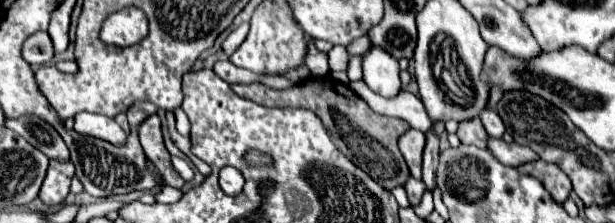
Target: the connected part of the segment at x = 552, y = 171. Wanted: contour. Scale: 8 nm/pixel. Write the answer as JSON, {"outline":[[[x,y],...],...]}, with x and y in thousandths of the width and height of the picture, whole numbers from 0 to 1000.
{"outline":[[[881,713],[875,722],[865,722],[865,731],[852,731],[842,749],[846,776],[855,776],[855,785],[865,785],[865,794],[875,794],[885,839],[891,848],[891,865],[907,901],[907,910],[917,910],[930,857],[930,821],[924,803],[924,785],[917,785],[917,767],[911,767],[901,731],[888,731]]]}

